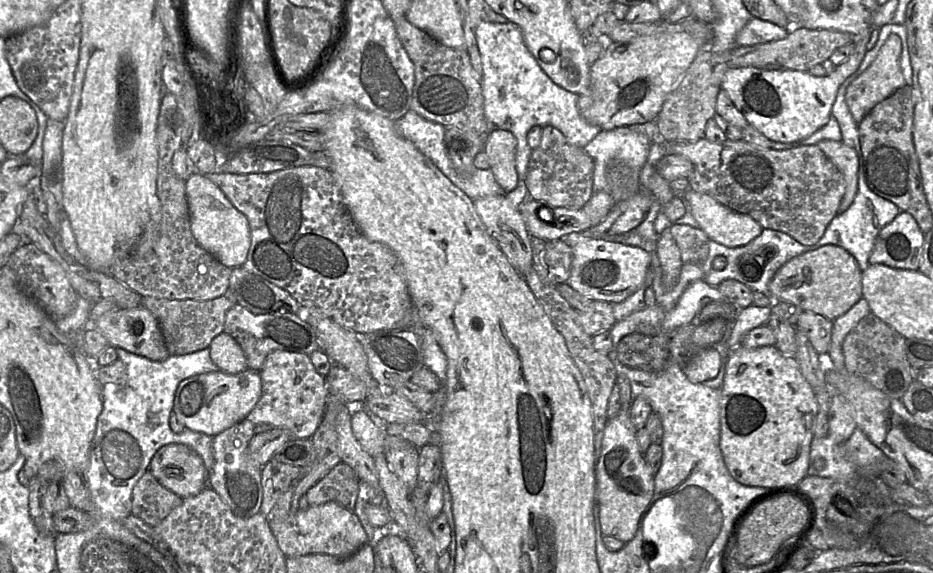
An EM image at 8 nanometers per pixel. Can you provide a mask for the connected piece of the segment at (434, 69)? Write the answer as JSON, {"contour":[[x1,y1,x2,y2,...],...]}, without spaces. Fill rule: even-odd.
{"contour":[[406,17,395,19,394,25,414,64,411,110,429,121,445,127,457,127,470,137,485,142,490,132,484,114,481,76,473,68,467,49,450,48,441,44,427,32,412,25]]}

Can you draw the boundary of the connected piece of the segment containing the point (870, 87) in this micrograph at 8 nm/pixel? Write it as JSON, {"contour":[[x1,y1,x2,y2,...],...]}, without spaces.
{"contour":[[891,35,885,41,871,65,848,85,845,95,846,103,858,124,876,105,906,84,900,67,901,54,902,43,900,37]]}

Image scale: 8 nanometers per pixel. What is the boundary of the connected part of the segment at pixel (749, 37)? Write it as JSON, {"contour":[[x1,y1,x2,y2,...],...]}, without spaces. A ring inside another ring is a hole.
{"contour":[[752,17,736,35,735,43,738,46,751,46,777,41,786,38,789,30,771,22]]}

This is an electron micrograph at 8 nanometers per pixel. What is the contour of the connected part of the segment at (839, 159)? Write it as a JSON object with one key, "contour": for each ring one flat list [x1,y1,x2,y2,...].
{"contour":[[822,140,817,146,842,173,846,189,838,214,845,212,853,203,858,191,859,157,854,148,843,141]]}

